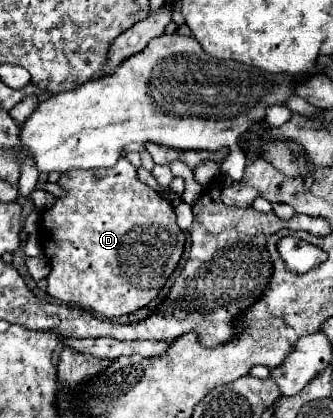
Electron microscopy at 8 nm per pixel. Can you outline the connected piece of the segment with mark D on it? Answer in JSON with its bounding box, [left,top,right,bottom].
[39,157,185,317]

